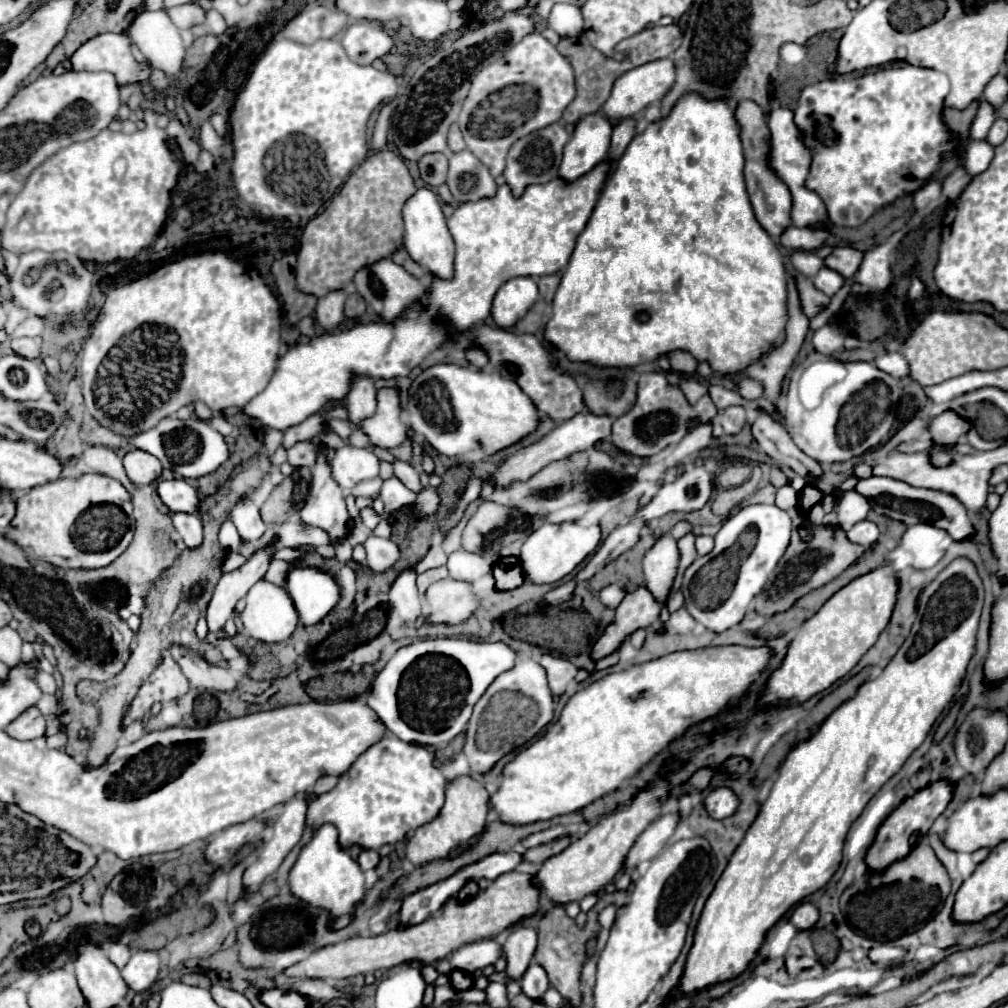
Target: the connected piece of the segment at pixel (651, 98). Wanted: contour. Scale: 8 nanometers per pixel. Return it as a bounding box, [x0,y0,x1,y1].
[604,59,676,119]

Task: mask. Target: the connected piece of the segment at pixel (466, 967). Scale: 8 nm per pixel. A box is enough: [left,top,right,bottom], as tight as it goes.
[450,939,502,971]

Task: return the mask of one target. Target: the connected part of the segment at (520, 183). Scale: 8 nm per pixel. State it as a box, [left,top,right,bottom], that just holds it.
[504,123,570,197]

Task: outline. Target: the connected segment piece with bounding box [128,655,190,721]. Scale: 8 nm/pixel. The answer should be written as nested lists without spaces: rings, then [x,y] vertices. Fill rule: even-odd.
[[[166,655],[164,661],[158,665],[158,669],[142,685],[142,691],[138,691],[138,697],[132,701],[132,705],[128,709],[130,721],[144,719],[144,715],[148,713],[152,703],[156,703],[156,701],[164,703],[164,701],[184,697],[188,693],[188,689],[190,689],[190,683],[184,677],[182,669],[170,655]]]

